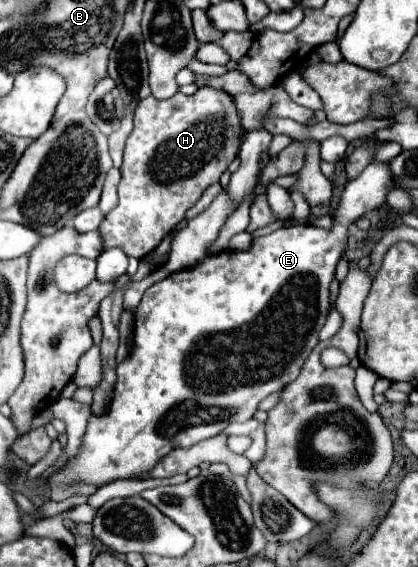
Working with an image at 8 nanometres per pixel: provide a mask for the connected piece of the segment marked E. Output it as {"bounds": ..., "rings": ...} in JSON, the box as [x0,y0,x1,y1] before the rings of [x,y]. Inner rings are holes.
{"bounds":[50,162,398,486],"rings":[[[372,162],[372,164],[368,164],[364,168],[364,172],[356,180],[350,180],[346,184],[346,190],[342,194],[340,206],[336,208],[336,214],[334,214],[332,230],[322,230],[322,228],[304,226],[304,224],[294,224],[294,226],[288,226],[288,228],[280,228],[280,230],[276,230],[276,232],[272,232],[268,236],[254,238],[250,250],[244,250],[244,252],[226,250],[226,252],[208,256],[198,266],[182,270],[182,272],[176,272],[176,274],[156,282],[154,286],[150,286],[144,292],[144,298],[142,298],[140,306],[134,312],[134,348],[132,348],[132,354],[122,364],[118,364],[118,380],[116,380],[116,388],[114,388],[114,396],[112,396],[112,404],[110,404],[108,414],[90,418],[80,454],[74,460],[70,460],[68,468],[58,472],[58,476],[54,476],[54,480],[50,484],[64,484],[64,482],[72,484],[76,480],[82,480],[82,482],[90,482],[90,484],[96,484],[96,486],[104,486],[104,484],[108,484],[112,480],[136,478],[140,472],[150,470],[170,450],[188,448],[190,444],[196,444],[200,440],[206,440],[210,436],[220,434],[232,422],[250,420],[254,416],[256,406],[258,406],[258,402],[262,398],[266,398],[268,394],[280,392],[286,384],[290,384],[292,380],[298,378],[298,372],[300,372],[302,364],[306,362],[306,358],[312,352],[312,348],[318,344],[318,332],[322,330],[322,326],[324,326],[324,322],[328,318],[328,306],[330,306],[328,286],[330,286],[330,280],[334,278],[336,264],[338,264],[338,260],[340,260],[340,256],[342,256],[342,252],[346,248],[348,226],[352,222],[356,222],[358,218],[362,218],[366,212],[380,208],[386,202],[386,196],[394,188],[398,188],[398,184],[394,184],[394,176],[390,176],[390,162]]]}

